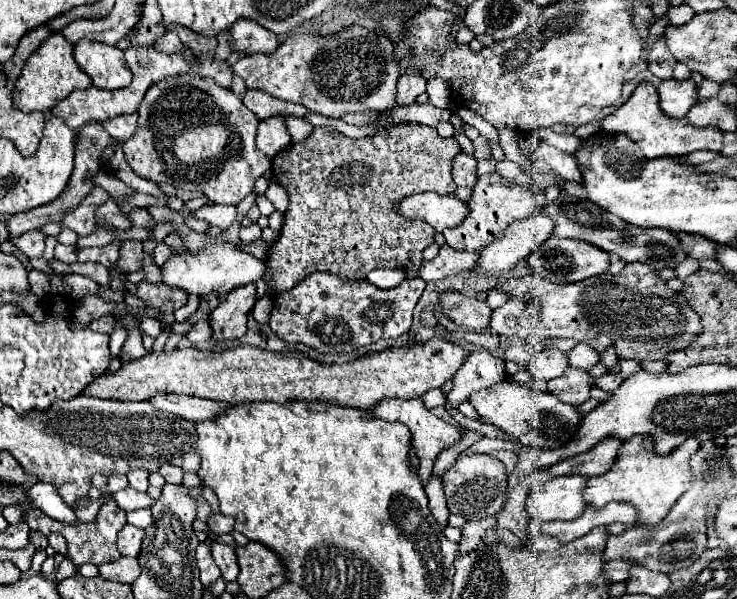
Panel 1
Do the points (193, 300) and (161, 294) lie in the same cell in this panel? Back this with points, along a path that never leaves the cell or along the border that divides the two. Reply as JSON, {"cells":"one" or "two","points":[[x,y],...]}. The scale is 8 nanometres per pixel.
{"cells":"two","points":[[174,313],[187,304],[188,295]]}

